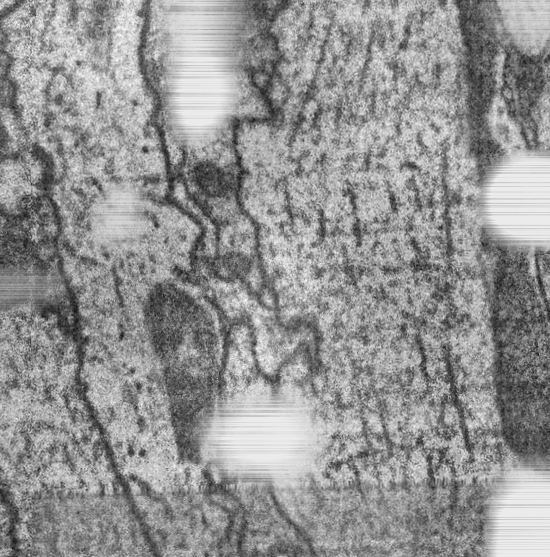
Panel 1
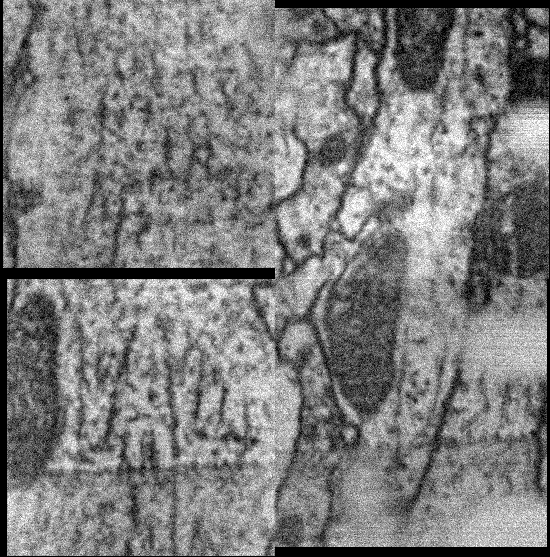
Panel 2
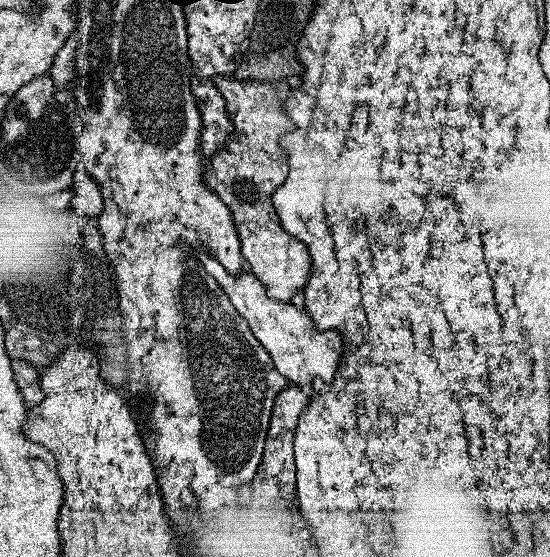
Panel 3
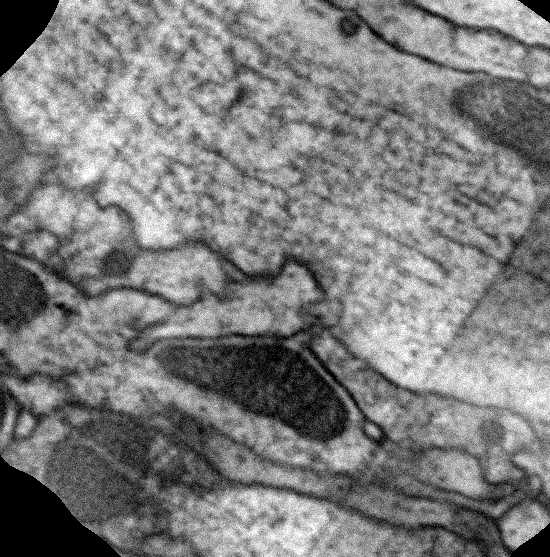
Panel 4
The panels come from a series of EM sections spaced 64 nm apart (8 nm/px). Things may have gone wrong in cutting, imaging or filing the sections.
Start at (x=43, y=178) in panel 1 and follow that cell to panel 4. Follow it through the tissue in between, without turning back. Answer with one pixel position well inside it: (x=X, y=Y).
(x=27, y=424)

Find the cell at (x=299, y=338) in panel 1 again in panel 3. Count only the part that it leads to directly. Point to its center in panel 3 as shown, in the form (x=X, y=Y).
(x=300, y=351)

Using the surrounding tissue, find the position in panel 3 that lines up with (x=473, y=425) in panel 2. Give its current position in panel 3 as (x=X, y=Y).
(x=123, y=495)

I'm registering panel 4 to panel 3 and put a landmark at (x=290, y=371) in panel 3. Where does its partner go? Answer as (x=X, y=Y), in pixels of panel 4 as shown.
(x=296, y=324)

